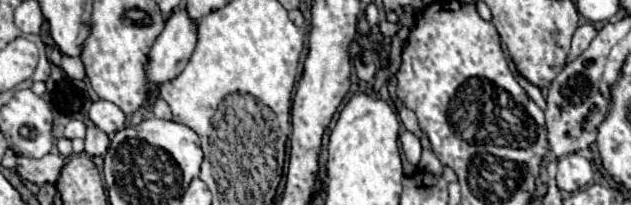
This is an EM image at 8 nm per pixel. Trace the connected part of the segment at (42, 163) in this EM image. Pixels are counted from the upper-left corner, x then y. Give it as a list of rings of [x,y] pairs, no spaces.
[[[47,154],[42,159],[22,158],[24,157],[17,157],[17,173],[23,180],[31,181],[38,186],[47,182],[55,184],[64,166],[63,159],[58,154]]]

